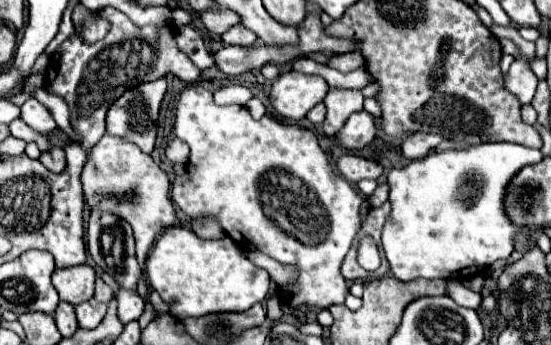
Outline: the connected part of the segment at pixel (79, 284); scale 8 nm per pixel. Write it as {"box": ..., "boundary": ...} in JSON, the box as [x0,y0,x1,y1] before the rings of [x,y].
{"box":[53,264,95,306],"boundary":[[[87,264],[55,270],[53,286],[59,292],[59,298],[63,302],[69,302],[69,304],[77,306],[77,304],[93,298],[95,270]]]}

